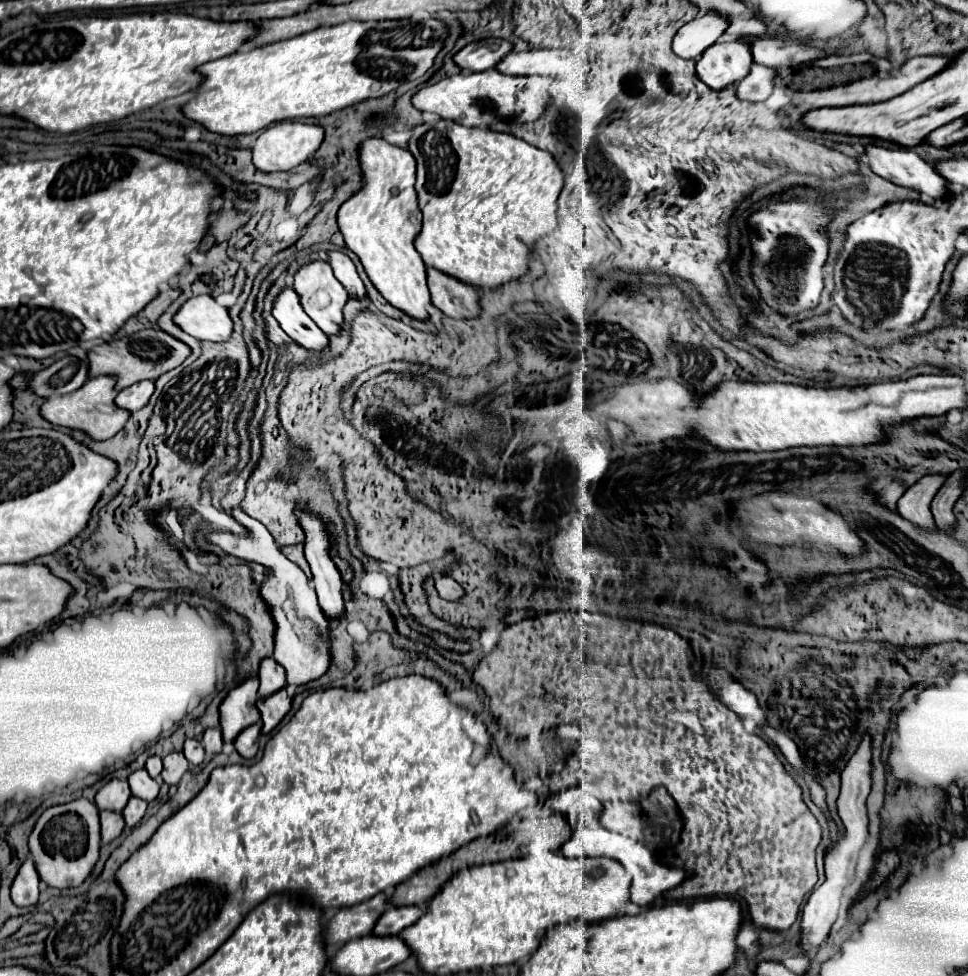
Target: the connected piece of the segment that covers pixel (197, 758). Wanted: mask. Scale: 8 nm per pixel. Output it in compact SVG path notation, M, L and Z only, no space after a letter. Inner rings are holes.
M187 739L185 741L185 757L191 765L201 765L205 757L205 749L197 739Z

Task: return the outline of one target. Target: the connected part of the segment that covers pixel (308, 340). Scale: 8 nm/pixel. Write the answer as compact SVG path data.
M293 285L285 287L275 297L271 313L279 321L281 329L305 349L323 349L329 343L329 337L303 311L301 295L293 289Z

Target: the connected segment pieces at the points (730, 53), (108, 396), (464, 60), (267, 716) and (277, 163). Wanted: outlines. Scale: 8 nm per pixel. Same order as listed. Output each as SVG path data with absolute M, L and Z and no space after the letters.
M719 41L697 61L697 75L711 89L725 89L737 79L743 79L749 73L751 63L753 55L747 41Z
M103 375L103 377L89 379L81 389L73 391L71 395L47 399L41 405L41 417L47 419L53 425L59 425L59 427L67 427L67 429L75 429L75 431L85 431L95 441L111 439L113 435L117 435L123 429L123 425L129 419L129 413L121 411L113 403L113 399L115 399L115 389L113 387L115 387L115 379L113 377Z
M483 39L465 45L453 55L453 61L461 71L485 71L497 65L511 51L511 43L505 39Z
M279 689L277 693L259 699L257 701L257 709L261 713L261 721L263 721L263 733L269 733L271 729L275 729L279 725L279 721L289 713L291 709L291 699L287 695L285 689Z
M281 121L271 127L267 127L255 141L251 155L253 155L253 165L263 171L263 173L273 173L273 171L289 171L295 169L297 165L305 163L321 145L323 141L323 131L319 125L309 125L309 123L299 123L299 121Z

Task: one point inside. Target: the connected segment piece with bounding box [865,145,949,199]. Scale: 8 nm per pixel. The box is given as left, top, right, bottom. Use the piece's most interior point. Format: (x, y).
(903, 167)

